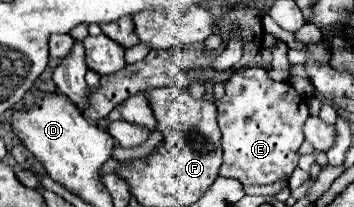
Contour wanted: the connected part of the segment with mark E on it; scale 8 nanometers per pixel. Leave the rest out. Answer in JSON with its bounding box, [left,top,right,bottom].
[214,66,308,186]

